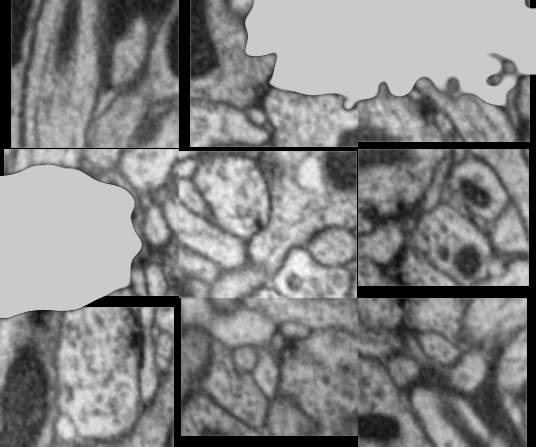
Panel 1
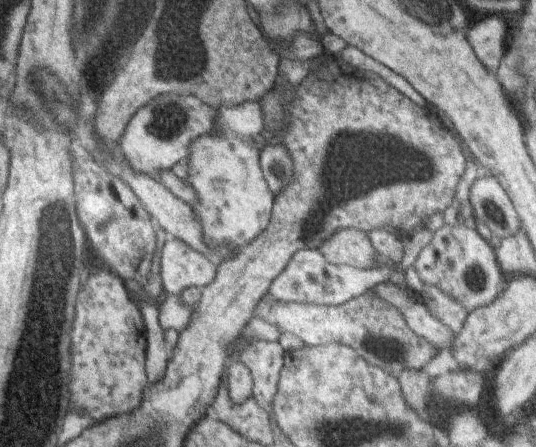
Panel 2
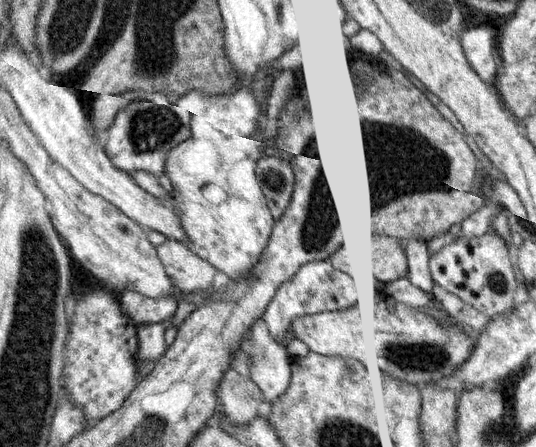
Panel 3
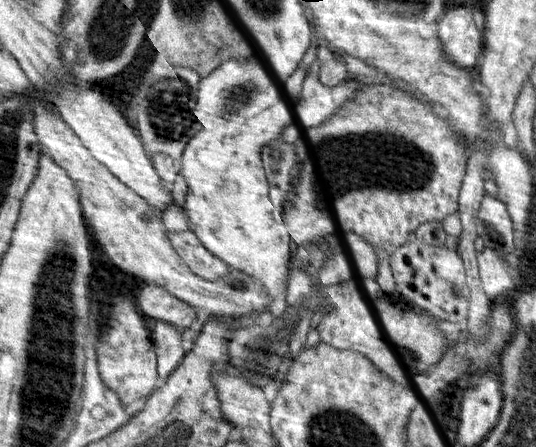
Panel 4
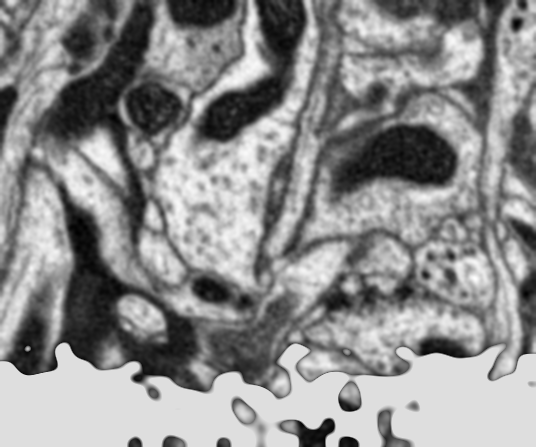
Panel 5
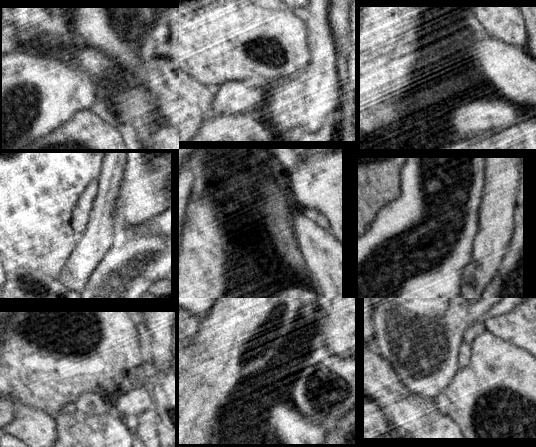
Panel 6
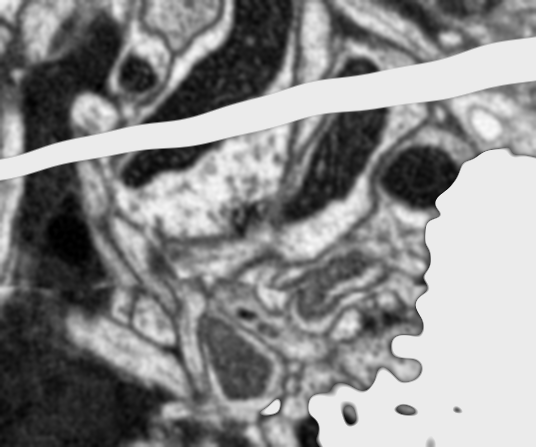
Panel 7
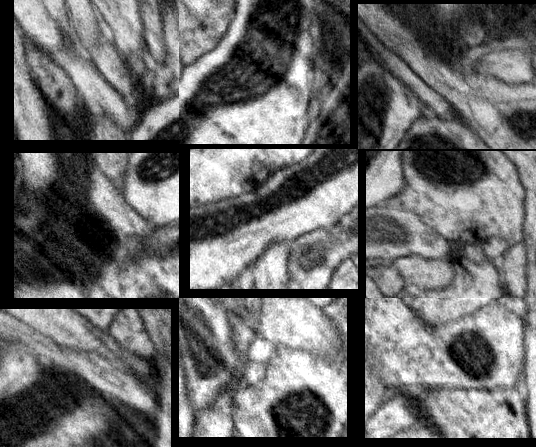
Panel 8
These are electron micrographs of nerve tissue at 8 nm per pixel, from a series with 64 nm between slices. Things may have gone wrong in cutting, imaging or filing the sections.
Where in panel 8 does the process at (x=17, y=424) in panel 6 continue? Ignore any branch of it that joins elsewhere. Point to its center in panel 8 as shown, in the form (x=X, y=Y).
(x=420, y=272)

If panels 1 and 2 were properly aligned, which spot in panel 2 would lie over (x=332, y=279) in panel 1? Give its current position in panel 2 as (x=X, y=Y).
(x=333, y=278)

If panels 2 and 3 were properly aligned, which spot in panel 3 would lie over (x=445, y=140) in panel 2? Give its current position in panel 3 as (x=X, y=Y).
(x=450, y=137)

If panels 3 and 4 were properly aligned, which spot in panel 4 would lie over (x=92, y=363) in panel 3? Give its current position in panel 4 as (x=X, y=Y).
(x=116, y=355)

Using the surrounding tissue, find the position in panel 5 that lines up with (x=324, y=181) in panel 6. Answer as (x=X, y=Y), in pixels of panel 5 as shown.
(x=157, y=178)

